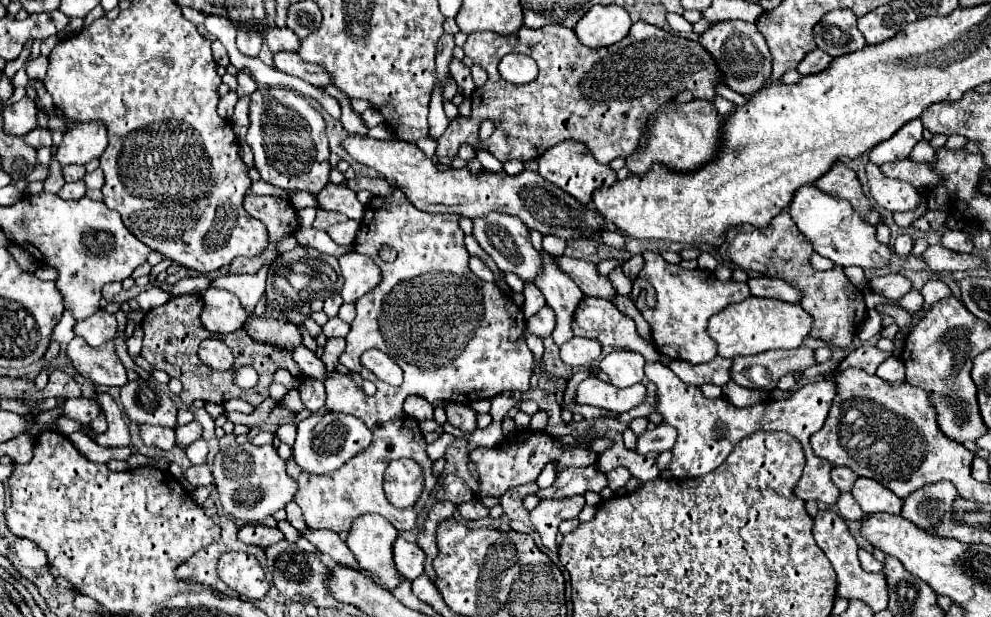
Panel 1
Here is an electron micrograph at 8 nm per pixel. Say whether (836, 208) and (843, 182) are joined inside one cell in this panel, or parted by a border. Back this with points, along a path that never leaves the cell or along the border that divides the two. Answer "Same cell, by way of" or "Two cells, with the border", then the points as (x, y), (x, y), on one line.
Two cells, with the border (815, 184), (815, 187), (818, 187), (825, 193), (830, 193), (850, 201), (851, 205), (867, 220), (867, 223), (875, 226)

